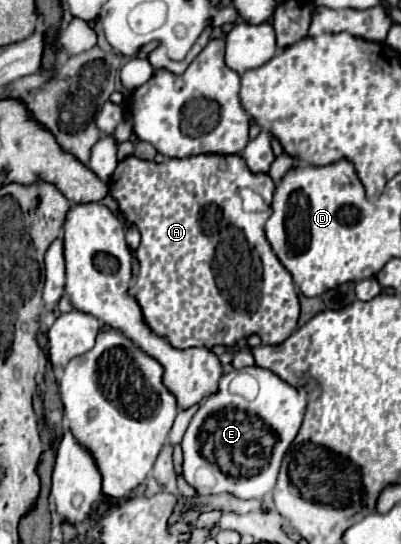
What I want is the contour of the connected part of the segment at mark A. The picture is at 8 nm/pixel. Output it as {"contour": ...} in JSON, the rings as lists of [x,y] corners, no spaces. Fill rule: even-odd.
{"contour":[[[132,155],[118,163],[110,179],[110,195],[118,201],[126,221],[136,225],[142,233],[142,243],[136,249],[138,277],[130,291],[138,299],[152,331],[164,335],[174,347],[232,345],[252,333],[260,335],[264,345],[280,345],[298,325],[300,303],[296,287],[288,271],[284,271],[282,263],[276,259],[272,247],[268,247],[268,239],[264,239],[264,223],[268,215],[246,213],[238,195],[240,187],[258,191],[266,203],[272,201],[276,189],[270,175],[254,175],[248,171],[240,155],[224,159],[218,155],[198,155],[190,159],[168,159],[162,163],[144,161]],[[240,239],[244,239],[244,245],[238,249]],[[222,241],[226,247],[230,243],[230,247],[226,249]]]}

